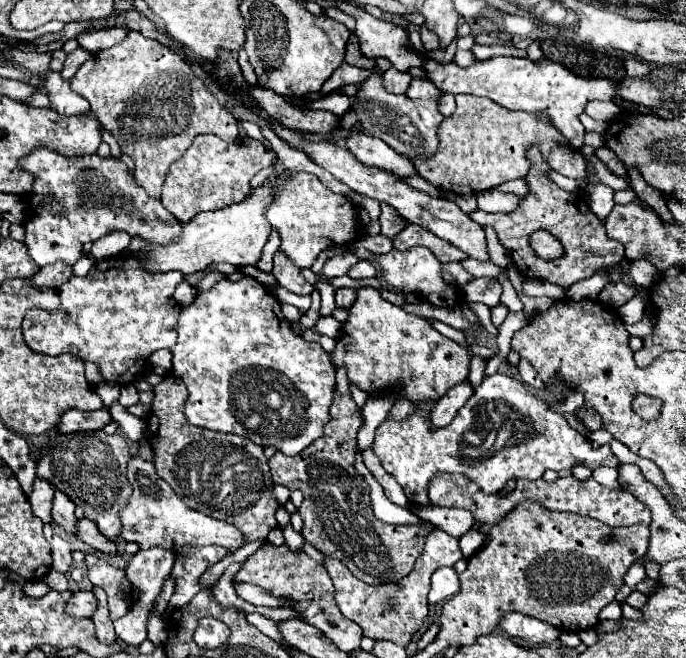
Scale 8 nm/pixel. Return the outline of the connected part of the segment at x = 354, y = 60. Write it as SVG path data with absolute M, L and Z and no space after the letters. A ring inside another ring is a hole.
M351 35L349 43L347 43L347 57L345 57L345 61L349 61L351 65L355 65L355 67L359 67L359 69L373 69L373 67L375 67L375 61L367 59L367 57L359 51L357 37L355 37L355 35Z

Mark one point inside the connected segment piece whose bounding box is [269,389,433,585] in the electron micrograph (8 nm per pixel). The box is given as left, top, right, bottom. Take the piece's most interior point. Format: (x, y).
(338, 520)

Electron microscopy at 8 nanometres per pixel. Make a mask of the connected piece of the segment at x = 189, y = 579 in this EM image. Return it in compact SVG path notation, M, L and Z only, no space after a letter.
M203 547L201 551L189 551L185 559L175 559L171 577L175 579L175 591L169 599L167 609L185 607L201 589L199 589L199 577L205 573L205 569L219 559L227 555L221 547Z

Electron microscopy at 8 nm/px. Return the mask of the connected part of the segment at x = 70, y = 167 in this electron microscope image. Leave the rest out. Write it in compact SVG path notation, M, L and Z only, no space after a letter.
M35 147L19 159L19 167L35 177L29 205L31 217L25 223L25 247L31 259L45 267L57 259L75 265L87 243L113 233L127 231L147 243L169 245L181 235L181 223L163 207L163 203L147 195L133 179L129 167L117 157L81 155L65 157L47 147Z

